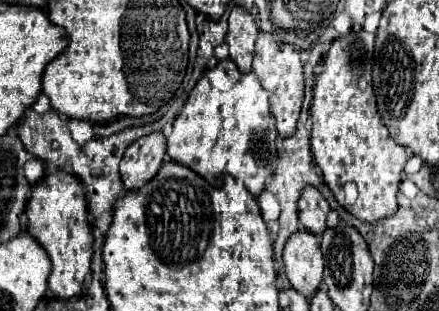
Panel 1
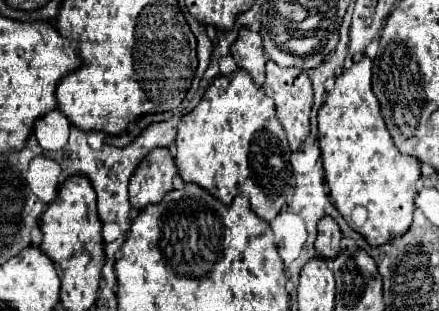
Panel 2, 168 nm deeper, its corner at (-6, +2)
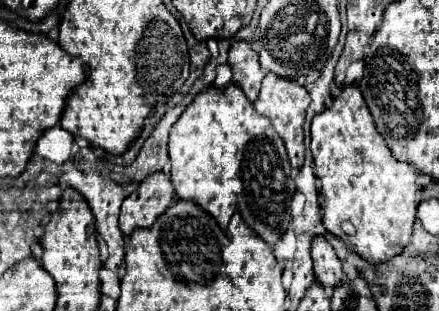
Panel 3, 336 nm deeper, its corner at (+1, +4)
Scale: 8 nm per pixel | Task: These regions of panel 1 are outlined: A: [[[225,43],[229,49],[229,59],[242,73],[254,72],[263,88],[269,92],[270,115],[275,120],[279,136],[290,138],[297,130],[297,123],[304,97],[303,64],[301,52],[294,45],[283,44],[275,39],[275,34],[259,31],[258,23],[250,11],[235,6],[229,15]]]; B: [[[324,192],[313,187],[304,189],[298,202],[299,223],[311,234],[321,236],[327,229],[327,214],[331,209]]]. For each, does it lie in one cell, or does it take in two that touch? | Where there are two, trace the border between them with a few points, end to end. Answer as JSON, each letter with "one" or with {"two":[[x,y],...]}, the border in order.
{"A":{"two":[[259,31],[255,39],[251,70]]},"B":"one"}

